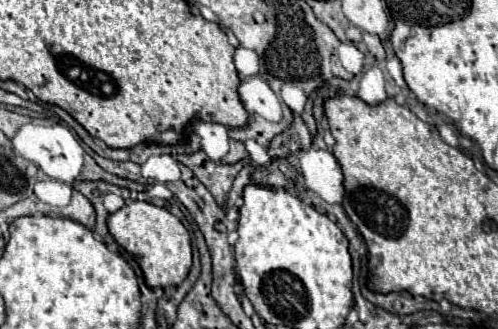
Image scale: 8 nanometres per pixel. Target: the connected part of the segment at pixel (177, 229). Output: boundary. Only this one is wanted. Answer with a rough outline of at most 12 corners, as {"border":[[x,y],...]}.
{"border":[[133,200],[109,214],[149,288],[177,286],[191,238],[169,210]]}

